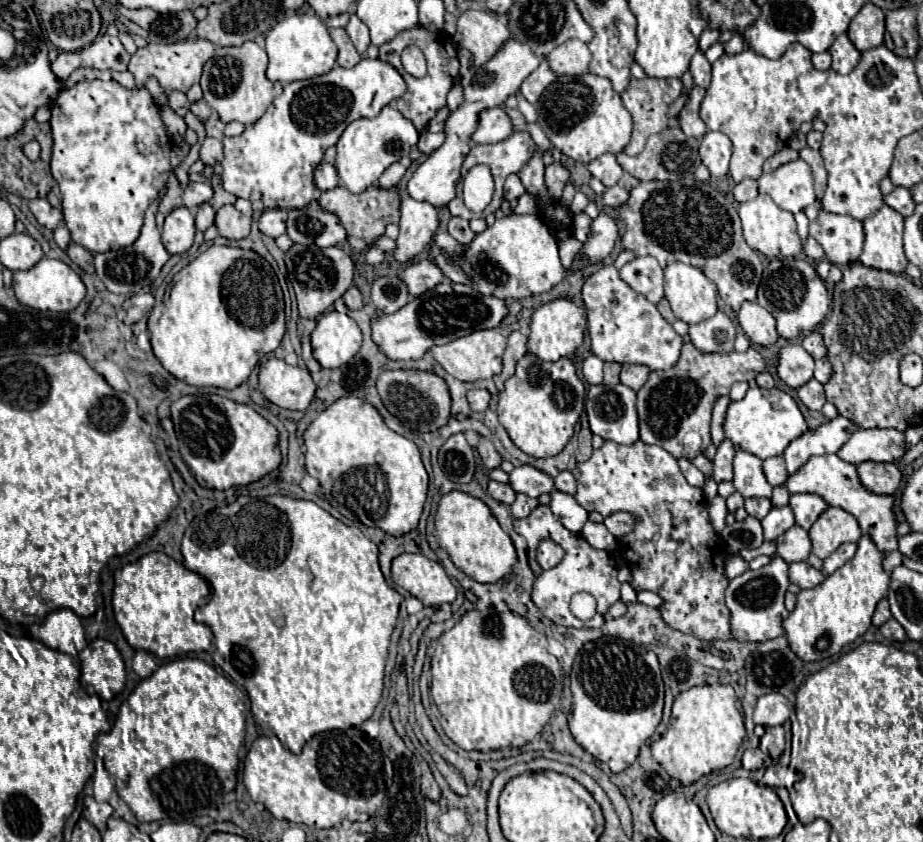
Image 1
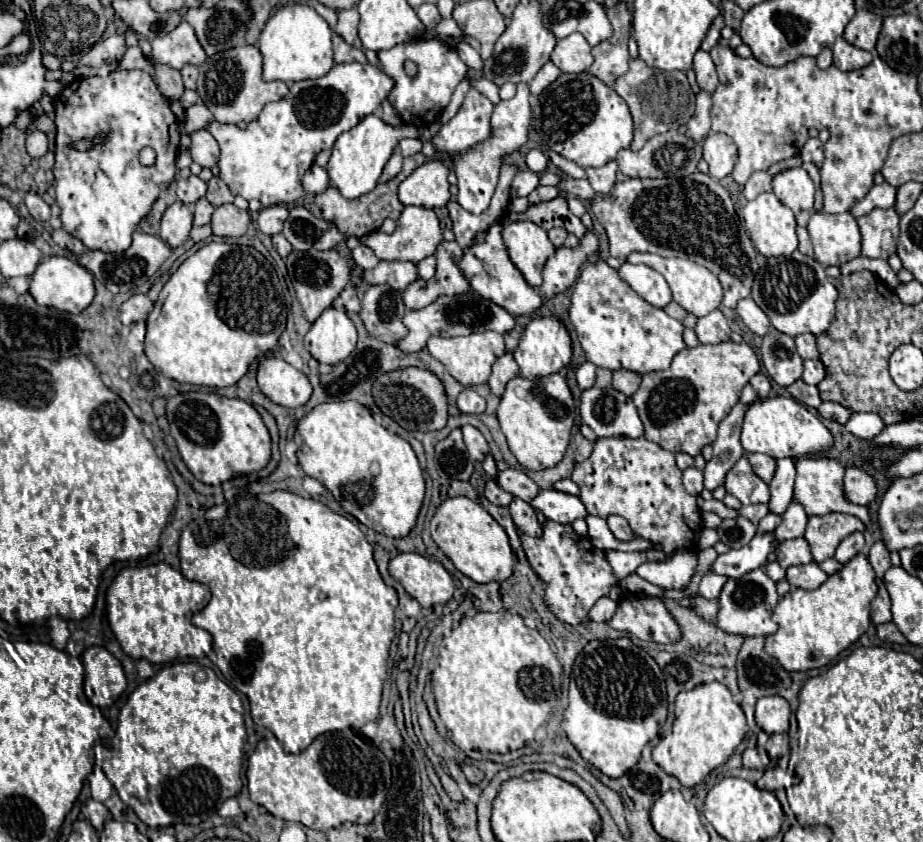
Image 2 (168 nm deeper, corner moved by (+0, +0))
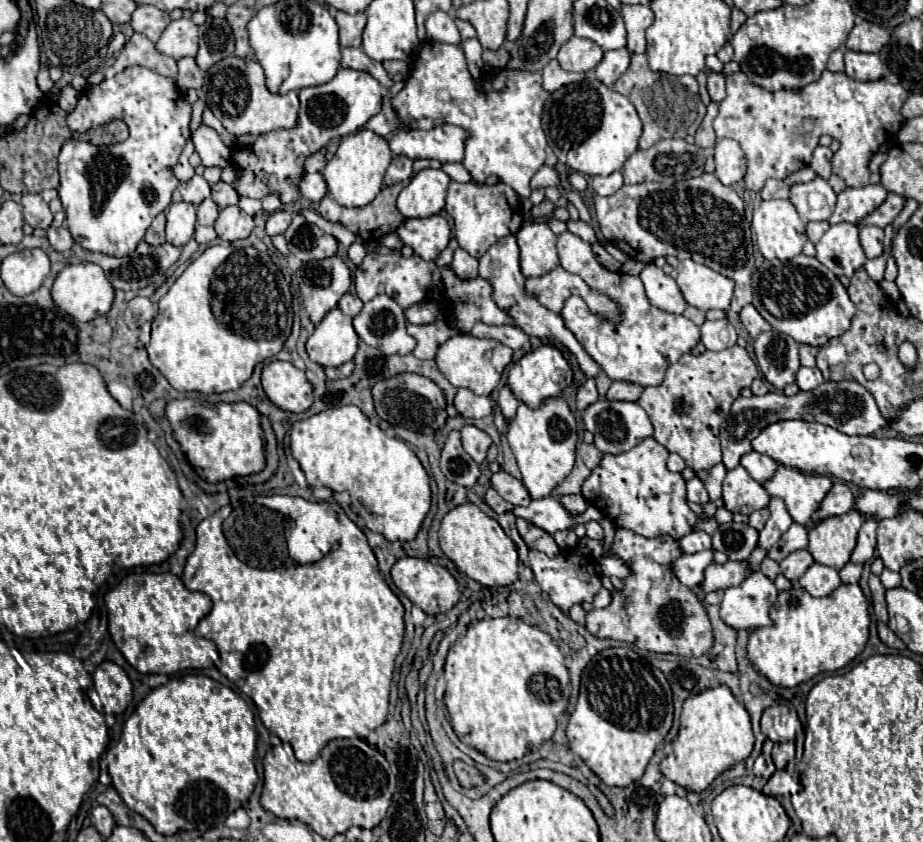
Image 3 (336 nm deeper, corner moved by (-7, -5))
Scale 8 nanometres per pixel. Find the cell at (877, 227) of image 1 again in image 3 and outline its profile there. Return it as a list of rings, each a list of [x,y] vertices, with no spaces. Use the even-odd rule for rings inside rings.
[[[864,225],[860,229],[860,243],[868,259],[880,257],[884,251],[884,229],[876,225]]]

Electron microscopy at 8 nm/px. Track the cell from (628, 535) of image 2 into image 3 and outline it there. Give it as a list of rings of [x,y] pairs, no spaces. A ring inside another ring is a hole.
[[[618,527],[614,537],[614,557],[624,559],[628,565],[632,565],[632,577],[624,581],[624,589],[618,591],[612,597],[612,603],[604,609],[594,609],[586,615],[586,629],[596,637],[608,637],[616,641],[634,643],[638,649],[654,651],[654,653],[674,653],[684,657],[700,657],[706,653],[712,645],[712,627],[708,621],[708,615],[704,613],[704,605],[698,601],[698,597],[672,575],[672,561],[680,557],[682,551],[678,543],[670,537],[640,537],[638,533],[632,533],[630,529]]]

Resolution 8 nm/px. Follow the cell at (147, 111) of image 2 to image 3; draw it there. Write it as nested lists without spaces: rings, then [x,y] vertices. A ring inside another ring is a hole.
[[[138,65],[126,67],[112,79],[90,85],[80,93],[76,109],[68,113],[68,127],[74,135],[114,119],[124,121],[130,129],[130,137],[124,143],[108,147],[72,143],[66,149],[80,151],[66,151],[66,157],[64,153],[58,157],[58,193],[66,209],[66,227],[80,247],[112,257],[126,257],[136,249],[152,219],[170,205],[172,191],[180,183],[172,167],[190,139],[190,113],[190,103],[172,81]]]

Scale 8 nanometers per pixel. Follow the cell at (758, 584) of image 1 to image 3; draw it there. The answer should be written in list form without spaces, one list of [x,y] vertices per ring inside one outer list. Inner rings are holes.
[[[756,571],[748,581],[744,581],[744,585],[724,591],[720,617],[736,631],[770,627],[774,625],[770,619],[770,607],[774,605],[776,595],[778,591],[774,583],[762,571]]]

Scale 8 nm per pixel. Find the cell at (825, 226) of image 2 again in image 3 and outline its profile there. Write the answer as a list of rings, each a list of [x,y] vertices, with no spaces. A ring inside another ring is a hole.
[[[856,223],[832,225],[816,243],[816,259],[826,265],[836,277],[848,275],[864,267],[866,255],[858,237]]]

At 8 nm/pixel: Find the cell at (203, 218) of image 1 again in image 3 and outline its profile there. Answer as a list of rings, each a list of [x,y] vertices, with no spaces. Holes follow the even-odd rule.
[[[204,199],[200,205],[198,205],[198,223],[200,225],[214,225],[214,221],[218,219],[218,205],[212,201],[212,199]]]

